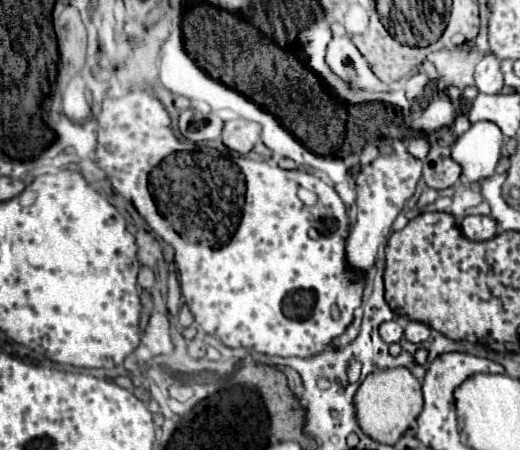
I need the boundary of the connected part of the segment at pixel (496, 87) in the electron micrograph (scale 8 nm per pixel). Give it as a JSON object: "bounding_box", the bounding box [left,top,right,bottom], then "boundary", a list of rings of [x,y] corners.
{"bounding_box":[475,52,503,94],"boundary":[[[491,52],[481,56],[481,60],[475,66],[475,84],[479,92],[487,94],[499,94],[503,88],[503,74],[499,70],[499,60]]]}

